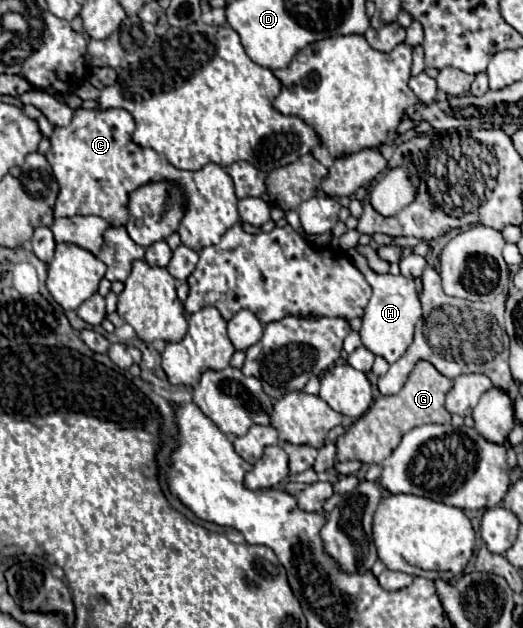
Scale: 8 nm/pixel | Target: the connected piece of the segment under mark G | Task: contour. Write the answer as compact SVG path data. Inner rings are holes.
M420 360L398 394L380 396L378 400L374 400L370 410L364 416L360 416L344 436L336 440L336 448L338 448L336 458L340 462L360 460L366 464L380 464L390 456L396 444L400 444L400 438L412 428L430 422L450 424L450 412L444 408L444 396L446 390L450 388L452 388L450 378L442 376L430 362Z

